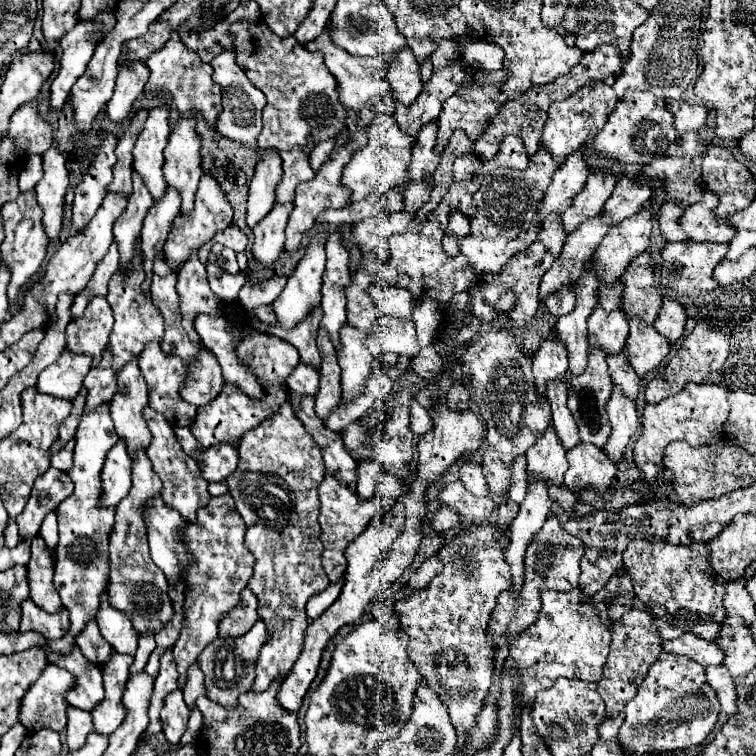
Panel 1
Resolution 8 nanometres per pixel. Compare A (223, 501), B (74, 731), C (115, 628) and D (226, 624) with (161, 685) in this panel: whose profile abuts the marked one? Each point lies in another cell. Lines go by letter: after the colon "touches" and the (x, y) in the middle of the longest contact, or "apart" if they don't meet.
A: touches (176, 668)
B: apart
C: apart
D: apart

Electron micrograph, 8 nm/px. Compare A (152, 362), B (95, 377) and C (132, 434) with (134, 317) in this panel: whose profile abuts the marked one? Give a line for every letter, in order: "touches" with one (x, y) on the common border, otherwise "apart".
A: touches (146, 346)
B: touches (112, 359)
C: touches (126, 363)

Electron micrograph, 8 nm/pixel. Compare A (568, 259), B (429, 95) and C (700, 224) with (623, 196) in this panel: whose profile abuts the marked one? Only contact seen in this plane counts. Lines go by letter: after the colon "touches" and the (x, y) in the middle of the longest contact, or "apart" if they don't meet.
A: touches (604, 220)
B: apart
C: apart

